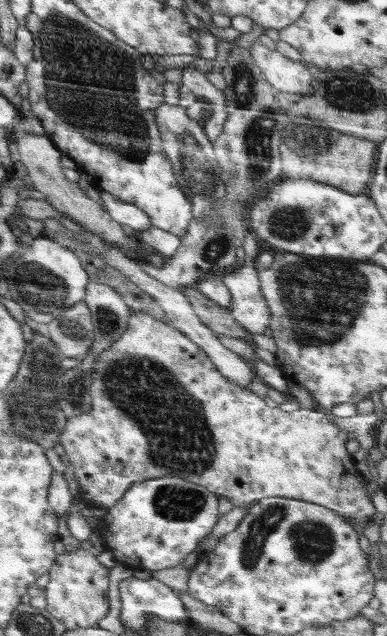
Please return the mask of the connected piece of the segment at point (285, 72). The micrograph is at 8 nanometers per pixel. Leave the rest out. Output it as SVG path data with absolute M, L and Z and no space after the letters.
M256 41L250 49L255 64L261 69L267 82L277 91L299 95L309 95L313 91L310 65L303 61L291 60L259 41Z

